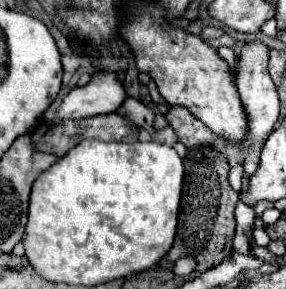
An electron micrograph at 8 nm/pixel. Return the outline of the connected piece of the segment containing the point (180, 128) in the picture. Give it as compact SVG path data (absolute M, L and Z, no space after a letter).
M171 107L165 117L167 117L167 123L175 129L179 141L187 149L195 149L201 145L213 145L213 141L219 139L215 133L211 133L199 119L195 119L183 107Z

